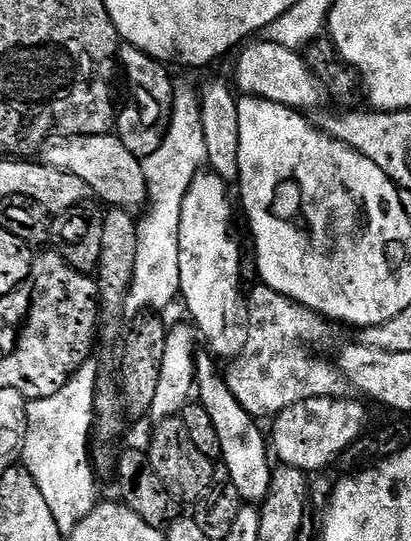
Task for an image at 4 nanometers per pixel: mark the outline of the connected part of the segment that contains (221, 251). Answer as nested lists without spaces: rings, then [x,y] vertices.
[[[202,169],[192,177],[192,184],[185,193],[181,207],[179,295],[191,314],[190,320],[197,326],[202,342],[211,346],[210,354],[234,360],[247,344],[251,310],[247,307],[245,291],[239,288],[239,247],[231,236],[231,199],[227,196],[227,191],[228,184],[210,169]]]

